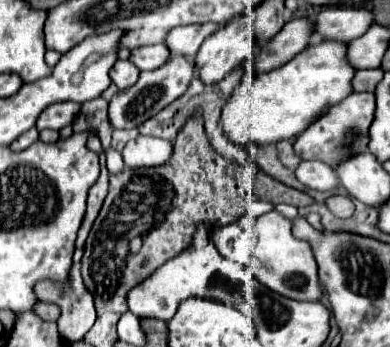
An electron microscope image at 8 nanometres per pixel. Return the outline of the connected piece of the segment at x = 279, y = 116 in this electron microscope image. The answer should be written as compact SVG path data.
M319 41L319 43L307 45L307 49L299 53L299 57L293 57L291 61L287 61L287 65L281 65L279 69L273 69L269 73L247 73L223 105L221 119L219 119L219 127L223 135L237 147L247 147L249 143L273 145L283 139L297 137L317 117L321 117L331 105L343 101L351 93L351 77L355 69L345 59L345 47L347 45L339 41Z

